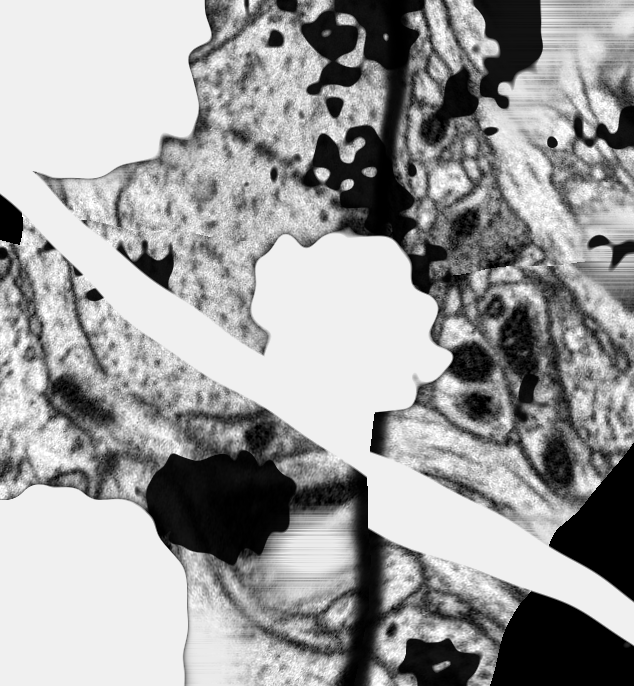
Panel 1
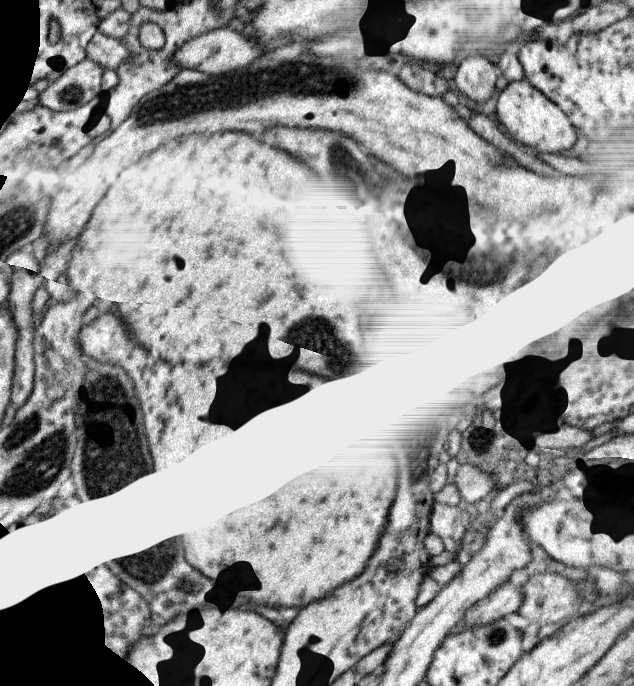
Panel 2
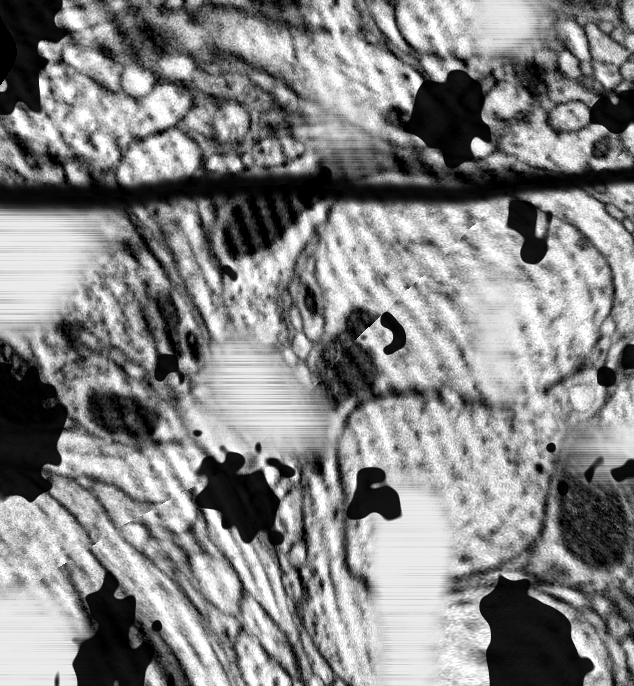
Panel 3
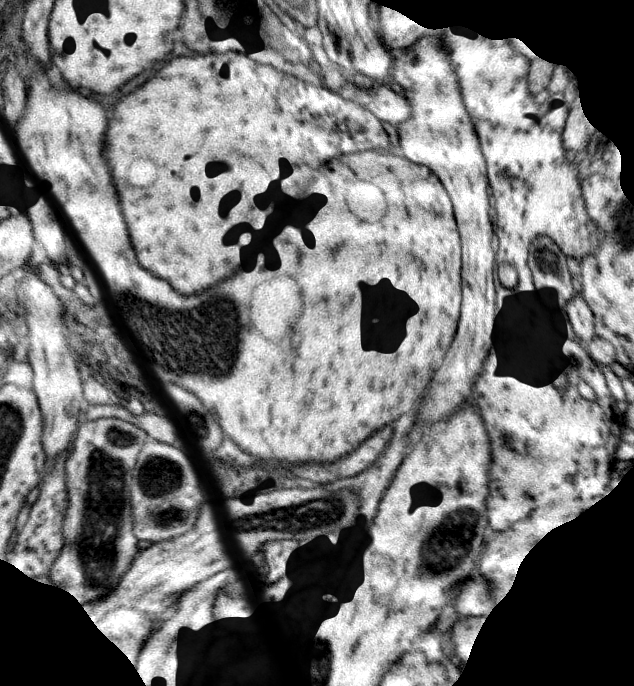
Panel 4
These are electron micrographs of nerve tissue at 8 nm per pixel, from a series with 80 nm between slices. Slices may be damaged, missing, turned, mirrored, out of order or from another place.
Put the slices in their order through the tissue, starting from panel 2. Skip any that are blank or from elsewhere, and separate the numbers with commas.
2, 3, 1, 4

